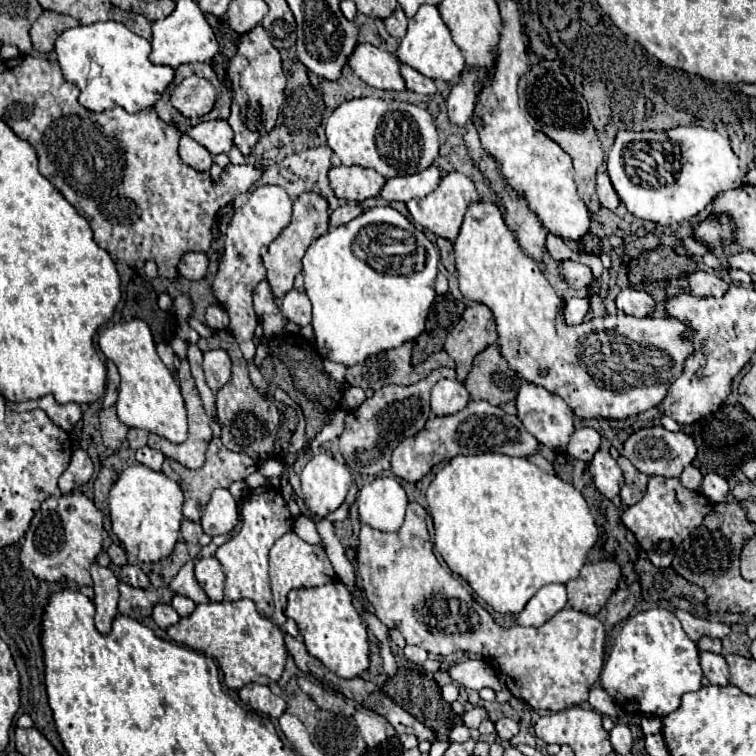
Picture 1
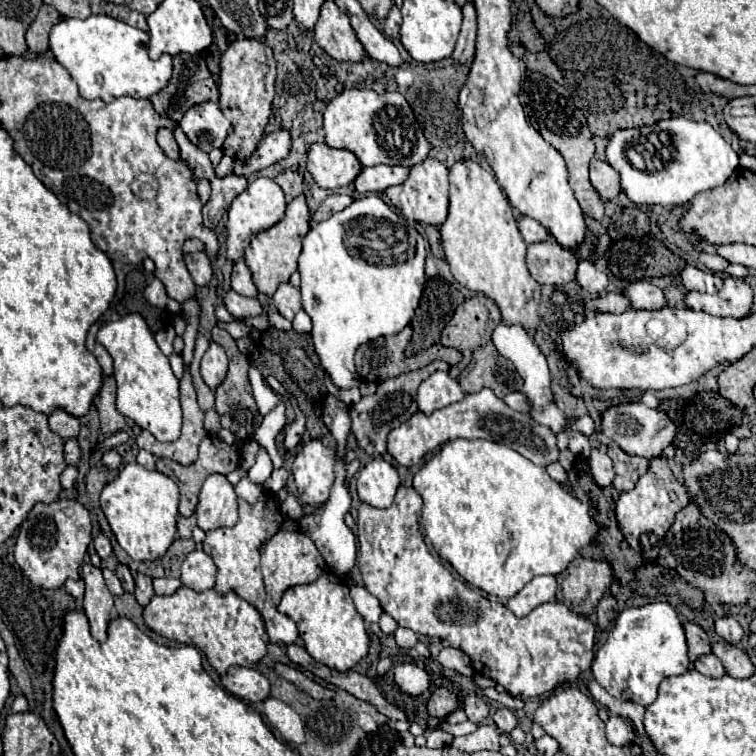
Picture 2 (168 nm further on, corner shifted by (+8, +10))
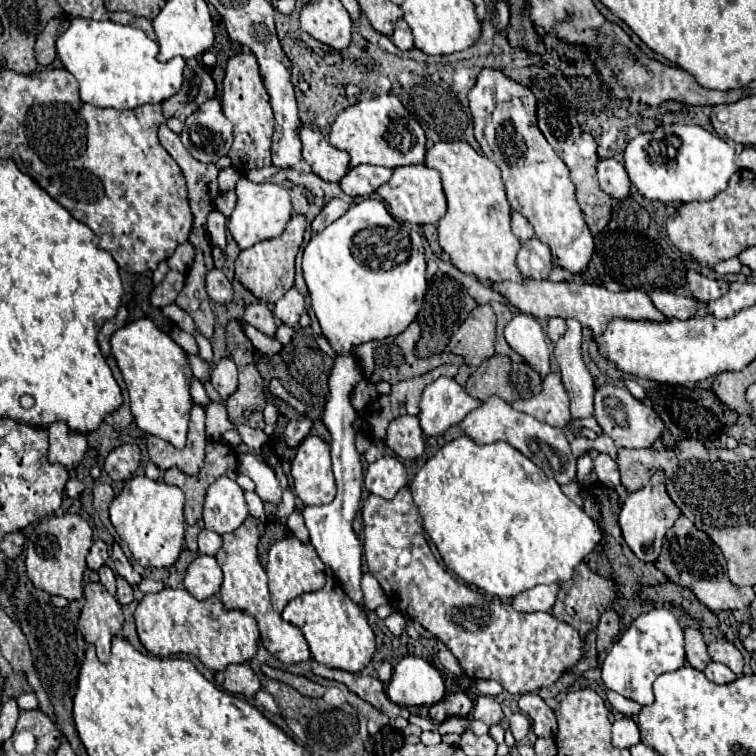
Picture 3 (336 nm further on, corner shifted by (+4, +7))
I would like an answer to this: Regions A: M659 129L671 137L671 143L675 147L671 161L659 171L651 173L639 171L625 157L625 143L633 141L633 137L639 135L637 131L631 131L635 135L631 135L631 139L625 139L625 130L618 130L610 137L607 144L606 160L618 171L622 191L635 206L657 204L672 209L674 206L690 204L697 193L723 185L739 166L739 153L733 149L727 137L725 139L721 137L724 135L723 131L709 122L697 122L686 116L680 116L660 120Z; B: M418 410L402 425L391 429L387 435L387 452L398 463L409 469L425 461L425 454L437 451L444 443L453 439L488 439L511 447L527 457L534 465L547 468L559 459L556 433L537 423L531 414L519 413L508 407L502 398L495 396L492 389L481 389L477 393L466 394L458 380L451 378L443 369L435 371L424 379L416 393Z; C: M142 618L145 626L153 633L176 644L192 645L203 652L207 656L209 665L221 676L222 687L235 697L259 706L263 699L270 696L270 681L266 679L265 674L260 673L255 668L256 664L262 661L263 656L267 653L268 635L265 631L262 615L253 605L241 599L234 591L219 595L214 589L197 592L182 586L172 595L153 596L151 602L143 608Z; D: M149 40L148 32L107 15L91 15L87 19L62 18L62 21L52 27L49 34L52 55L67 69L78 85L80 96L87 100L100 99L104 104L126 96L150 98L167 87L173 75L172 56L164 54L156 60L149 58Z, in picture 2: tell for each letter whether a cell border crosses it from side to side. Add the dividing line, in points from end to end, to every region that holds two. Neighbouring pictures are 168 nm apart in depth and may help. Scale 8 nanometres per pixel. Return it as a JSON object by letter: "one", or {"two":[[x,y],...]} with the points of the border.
{"A":"one","B":{"two":[[466,394],[457,402],[442,406],[431,414],[417,410]]},"C":{"two":[[254,667],[233,664],[221,676]]},"D":"one"}

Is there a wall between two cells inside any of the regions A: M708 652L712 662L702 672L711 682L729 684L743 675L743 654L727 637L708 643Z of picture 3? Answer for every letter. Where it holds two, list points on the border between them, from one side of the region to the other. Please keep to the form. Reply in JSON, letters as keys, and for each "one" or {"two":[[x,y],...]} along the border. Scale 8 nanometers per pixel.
{"A":{"two":[[712,661],[724,663],[738,676]]}}

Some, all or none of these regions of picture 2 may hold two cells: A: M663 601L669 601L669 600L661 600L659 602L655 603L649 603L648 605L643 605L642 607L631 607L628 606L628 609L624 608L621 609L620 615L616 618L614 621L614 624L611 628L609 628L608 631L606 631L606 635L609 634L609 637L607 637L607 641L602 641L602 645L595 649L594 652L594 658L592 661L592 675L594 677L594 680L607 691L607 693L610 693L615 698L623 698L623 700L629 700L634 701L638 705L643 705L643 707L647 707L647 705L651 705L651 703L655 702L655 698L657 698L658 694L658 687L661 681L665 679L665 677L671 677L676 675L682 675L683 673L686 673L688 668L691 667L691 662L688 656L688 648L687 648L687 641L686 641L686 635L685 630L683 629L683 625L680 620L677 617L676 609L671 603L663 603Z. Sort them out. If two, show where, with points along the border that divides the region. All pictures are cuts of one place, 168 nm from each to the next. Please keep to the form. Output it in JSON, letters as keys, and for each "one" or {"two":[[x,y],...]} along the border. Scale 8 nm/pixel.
{"A":"one"}

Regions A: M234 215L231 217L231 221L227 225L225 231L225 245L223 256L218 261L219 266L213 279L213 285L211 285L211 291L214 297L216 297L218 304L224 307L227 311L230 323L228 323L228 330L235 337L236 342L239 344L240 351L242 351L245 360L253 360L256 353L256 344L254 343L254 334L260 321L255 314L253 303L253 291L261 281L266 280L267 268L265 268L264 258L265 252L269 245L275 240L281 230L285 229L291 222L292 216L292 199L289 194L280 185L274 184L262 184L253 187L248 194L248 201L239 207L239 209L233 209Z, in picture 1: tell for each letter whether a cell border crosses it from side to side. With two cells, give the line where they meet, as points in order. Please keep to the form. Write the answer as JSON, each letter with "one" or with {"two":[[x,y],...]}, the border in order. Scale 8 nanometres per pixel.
{"A":"one"}

